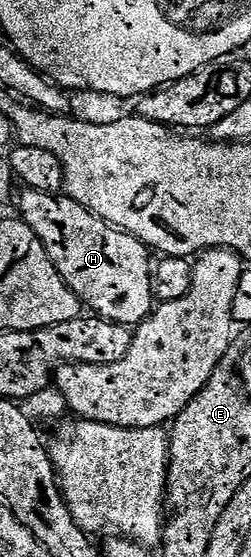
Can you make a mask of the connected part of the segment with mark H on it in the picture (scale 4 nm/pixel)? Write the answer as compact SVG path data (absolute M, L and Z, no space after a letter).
M26 189L24 193L21 198L20 217L35 232L59 276L78 300L88 309L90 306L93 309L90 311L96 317L105 318L108 322L118 322L120 326L133 328L144 322L155 309L149 247L135 236L126 234L124 230L110 226L96 214L90 214L71 197L62 196L57 192L45 193L31 189Z

